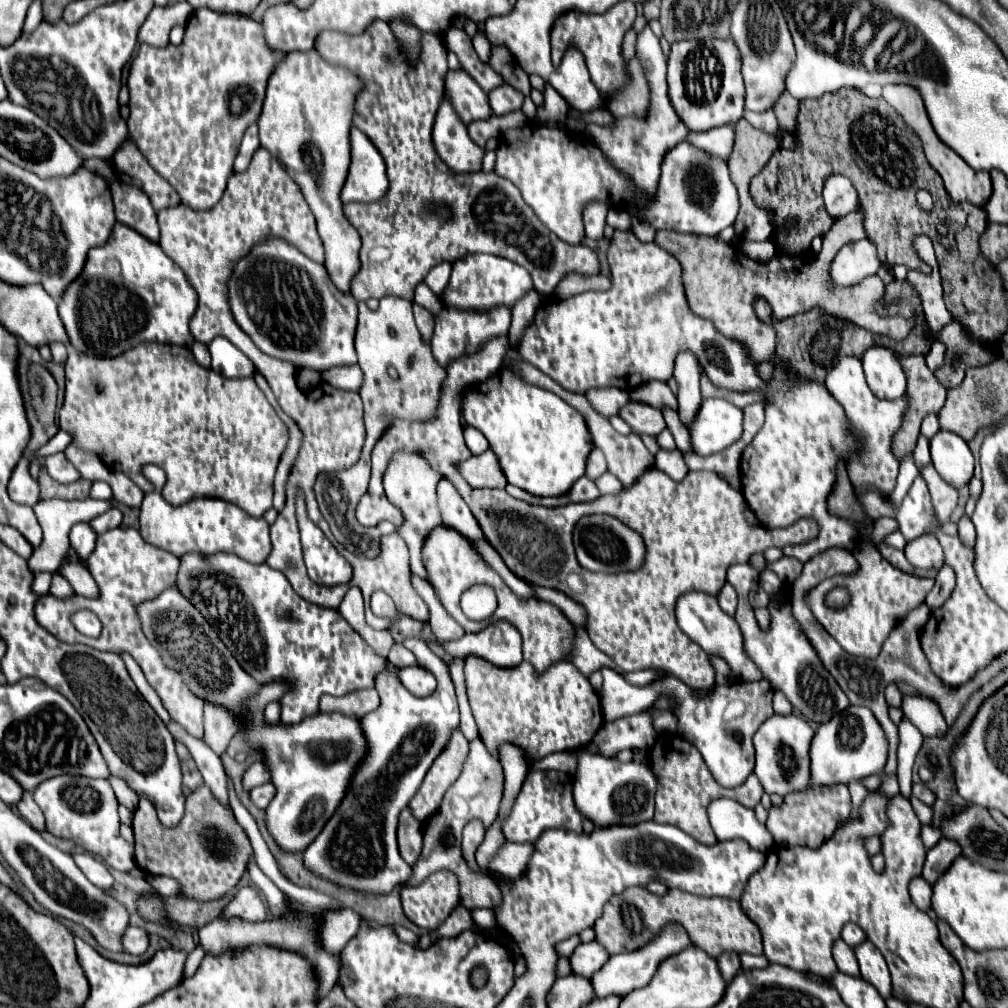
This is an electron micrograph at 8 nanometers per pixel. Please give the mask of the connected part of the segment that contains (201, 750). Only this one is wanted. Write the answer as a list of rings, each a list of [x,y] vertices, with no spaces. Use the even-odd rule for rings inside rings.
[[[176,722],[168,724],[168,730],[172,732],[172,736],[180,742],[184,742],[198,766],[198,770],[202,772],[204,784],[216,794],[216,800],[220,800],[220,804],[224,804],[230,810],[230,800],[228,800],[228,776],[224,772],[222,760],[208,748],[204,746],[198,738],[186,734]]]

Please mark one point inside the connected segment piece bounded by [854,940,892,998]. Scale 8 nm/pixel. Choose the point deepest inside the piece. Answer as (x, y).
(873, 968)

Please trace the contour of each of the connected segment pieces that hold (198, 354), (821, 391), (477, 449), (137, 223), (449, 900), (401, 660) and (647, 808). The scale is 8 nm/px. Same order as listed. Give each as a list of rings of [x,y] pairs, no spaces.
[[[195,342],[192,346],[192,353],[194,354],[196,361],[202,367],[210,368],[211,357],[207,345],[202,344],[200,342]]]
[[[774,370],[772,384],[778,392],[766,408],[762,432],[756,434],[754,442],[742,454],[742,494],[758,522],[766,528],[784,528],[800,518],[816,520],[820,528],[818,536],[808,544],[784,547],[784,556],[806,562],[814,554],[834,546],[852,550],[858,544],[856,528],[826,510],[826,496],[836,482],[836,460],[850,452],[852,438],[844,410],[824,384],[792,384],[790,376],[782,370]]]
[[[470,426],[464,428],[464,438],[474,456],[482,454],[488,448],[488,440],[484,440],[484,434],[480,434],[476,428],[470,428]]]
[[[118,180],[112,182],[110,190],[114,198],[114,208],[116,208],[116,220],[134,228],[136,232],[140,232],[140,226],[144,226],[144,236],[159,243],[160,228],[148,196],[138,188],[132,188]]]
[[[434,872],[422,884],[400,890],[404,914],[424,930],[436,930],[458,906],[460,882],[454,872]]]
[[[394,644],[394,646],[392,646],[392,650],[390,650],[390,654],[388,654],[388,660],[390,660],[392,664],[396,664],[398,668],[419,665],[418,662],[416,662],[416,658],[413,653],[406,650],[402,644],[400,644],[400,646],[398,646],[398,644]]]
[[[586,750],[578,756],[578,772],[574,776],[574,802],[578,812],[592,820],[598,828],[606,826],[632,826],[640,822],[648,822],[654,816],[654,792],[656,780],[650,772],[648,762],[618,762],[614,758],[588,754]]]

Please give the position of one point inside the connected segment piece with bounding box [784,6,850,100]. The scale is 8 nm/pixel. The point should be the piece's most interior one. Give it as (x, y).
(814, 74)

